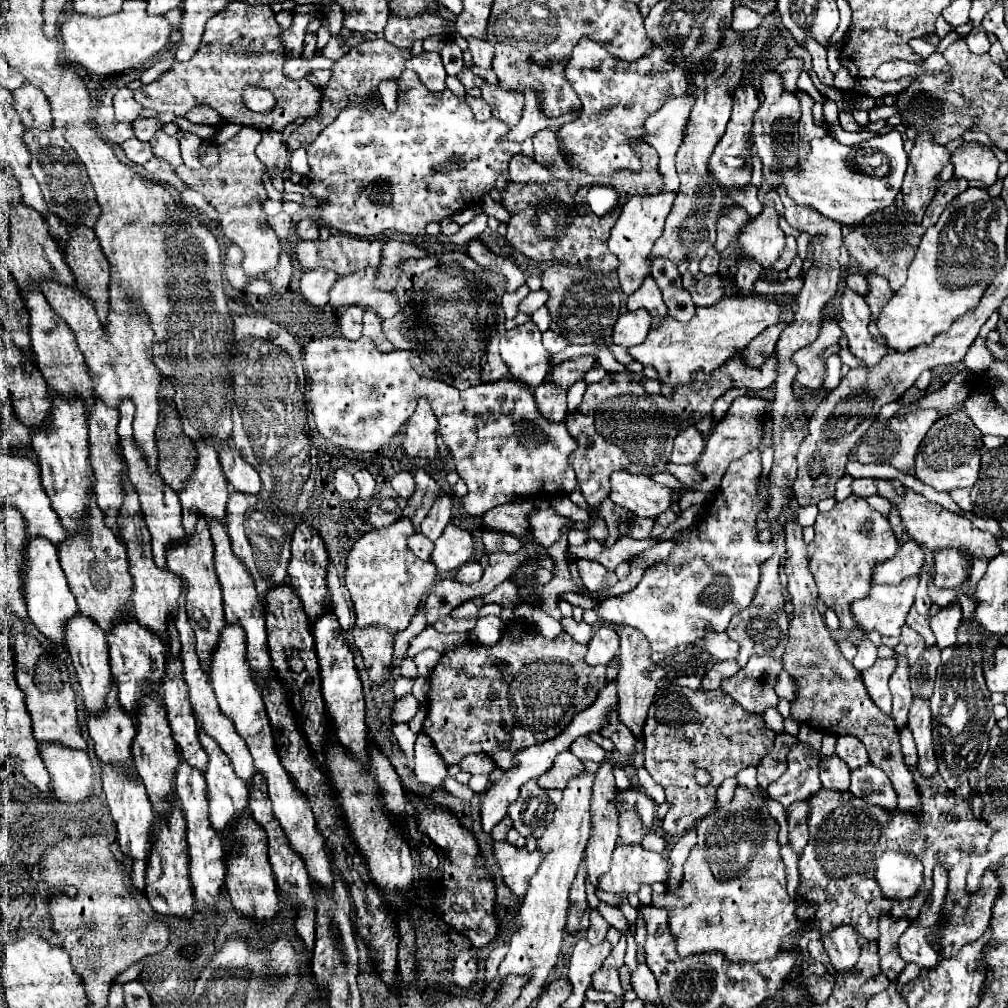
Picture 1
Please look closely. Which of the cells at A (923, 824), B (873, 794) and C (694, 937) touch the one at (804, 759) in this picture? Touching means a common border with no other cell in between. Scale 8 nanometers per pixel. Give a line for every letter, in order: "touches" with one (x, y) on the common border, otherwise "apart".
A: touches (815, 793)
B: apart
C: touches (781, 773)

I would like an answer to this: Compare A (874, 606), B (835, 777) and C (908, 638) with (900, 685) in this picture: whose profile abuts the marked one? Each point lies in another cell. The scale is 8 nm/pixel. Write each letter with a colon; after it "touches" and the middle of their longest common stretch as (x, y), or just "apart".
A: apart
B: apart
C: touches (906, 657)

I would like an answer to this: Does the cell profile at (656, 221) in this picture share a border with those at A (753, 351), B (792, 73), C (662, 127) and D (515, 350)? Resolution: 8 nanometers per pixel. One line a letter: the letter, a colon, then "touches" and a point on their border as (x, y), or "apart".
A: apart
B: apart
C: touches (667, 192)
D: apart

